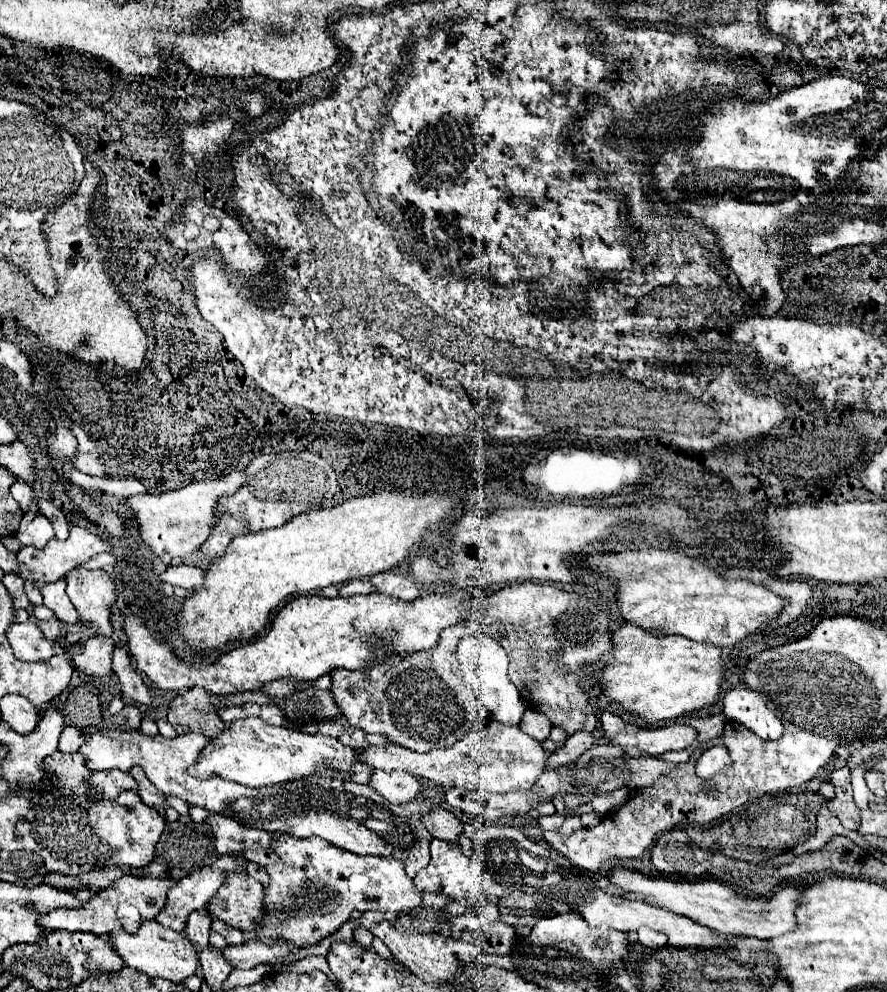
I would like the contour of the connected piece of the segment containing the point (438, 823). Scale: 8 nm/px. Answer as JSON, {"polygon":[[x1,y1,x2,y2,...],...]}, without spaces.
{"polygon":[[435,807,431,811,431,817,427,817,427,829,433,837,443,839,451,845,459,845,459,833,463,831,463,823,449,811]]}

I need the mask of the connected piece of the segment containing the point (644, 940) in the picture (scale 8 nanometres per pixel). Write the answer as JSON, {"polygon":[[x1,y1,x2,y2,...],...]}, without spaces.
{"polygon":[[647,927,639,929,637,935,639,935,639,943,649,947,649,949,659,949,659,947,663,947,667,943,667,935,663,935,659,931,655,933,653,929,647,929]]}

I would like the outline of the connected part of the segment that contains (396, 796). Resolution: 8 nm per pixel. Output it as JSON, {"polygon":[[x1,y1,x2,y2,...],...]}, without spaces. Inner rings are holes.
{"polygon":[[373,771,369,785,381,793,391,803,405,803,415,799,415,795,421,791,423,781,415,775,399,773,399,771]]}

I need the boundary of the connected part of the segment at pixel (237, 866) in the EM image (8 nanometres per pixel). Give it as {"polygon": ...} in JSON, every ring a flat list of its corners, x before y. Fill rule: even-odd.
{"polygon":[[241,853,235,857,235,855,221,855,215,863,213,863,213,869,211,867,203,867,201,871,195,871,187,877,183,877,177,885,173,885,167,893,167,905,163,907,163,911,157,915,155,921,159,921,159,925,167,927,167,929,175,929,175,931,183,931,185,929,185,923,187,923,187,917,193,909,203,909,211,897,217,893,217,889,225,883,227,875,229,873,245,873,245,865,249,863,245,857,243,861,239,861,239,857,243,857]]}

